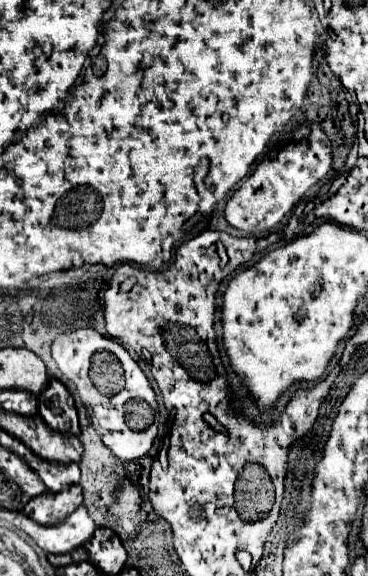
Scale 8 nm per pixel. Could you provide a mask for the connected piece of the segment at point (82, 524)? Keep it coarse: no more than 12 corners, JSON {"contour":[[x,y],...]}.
{"contour":[[87,508],[33,530],[41,550],[69,554],[97,530]]}

